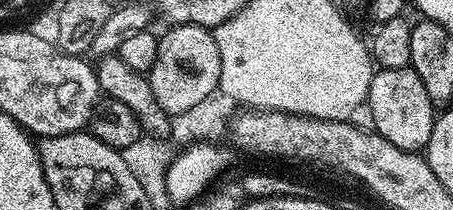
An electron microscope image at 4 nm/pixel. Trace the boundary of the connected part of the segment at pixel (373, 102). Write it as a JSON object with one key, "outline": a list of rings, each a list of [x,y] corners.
{"outline":[[[411,66],[376,70],[371,76],[365,107],[371,110],[370,126],[378,135],[385,137],[385,141],[397,145],[397,149],[402,151],[419,153],[426,148],[433,133],[437,108],[429,101],[429,93],[425,93],[421,77],[417,77]]]}

